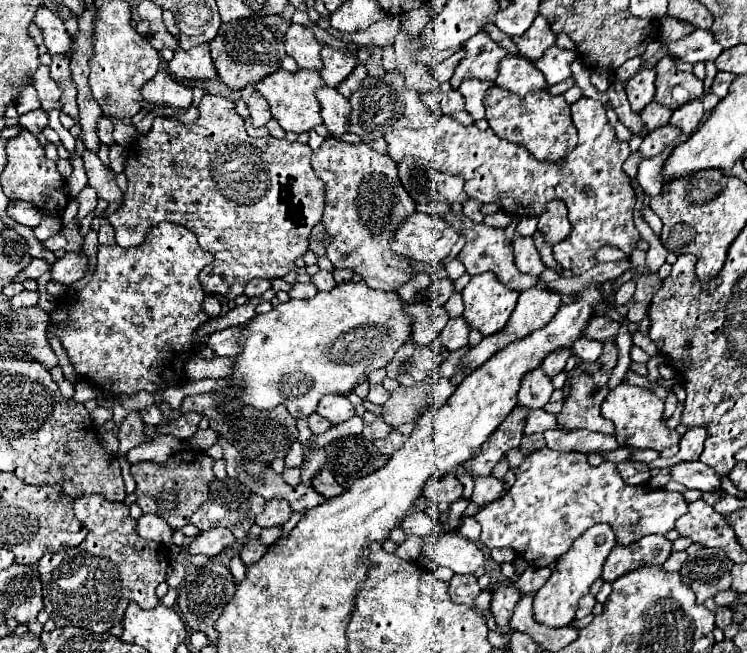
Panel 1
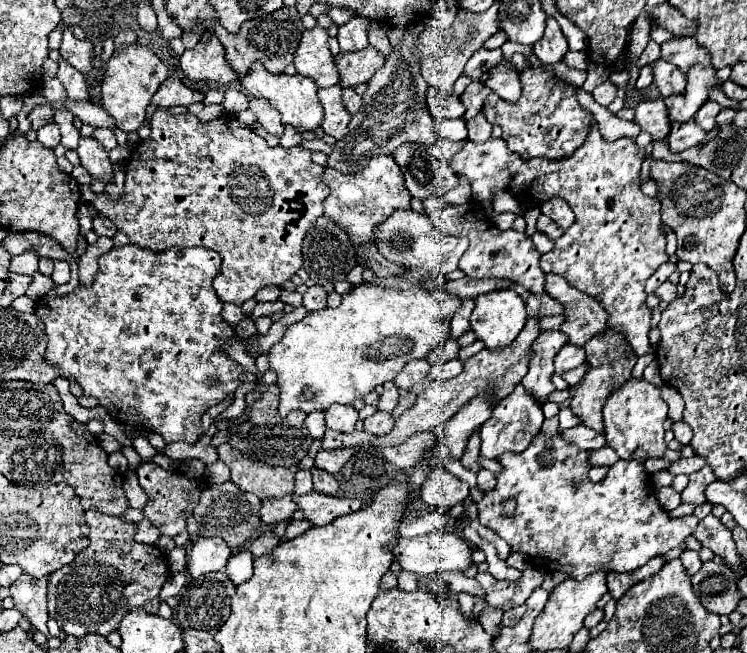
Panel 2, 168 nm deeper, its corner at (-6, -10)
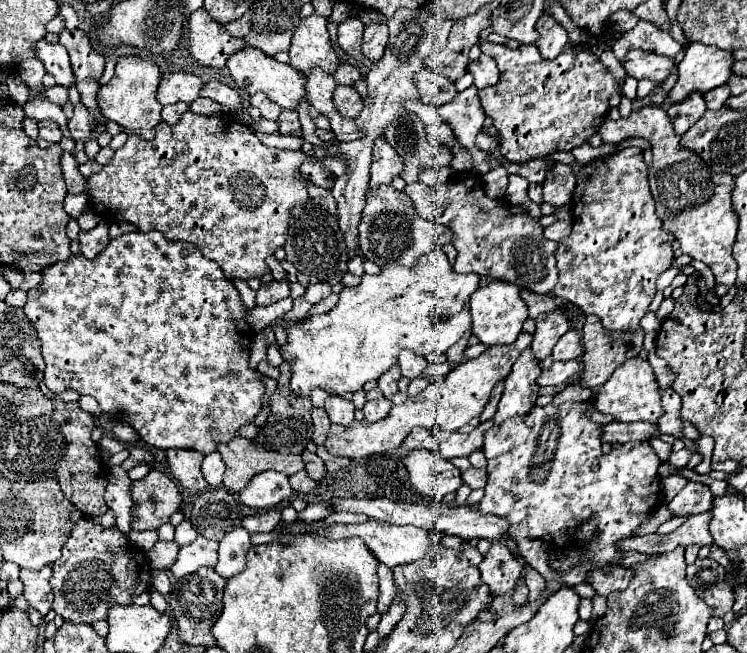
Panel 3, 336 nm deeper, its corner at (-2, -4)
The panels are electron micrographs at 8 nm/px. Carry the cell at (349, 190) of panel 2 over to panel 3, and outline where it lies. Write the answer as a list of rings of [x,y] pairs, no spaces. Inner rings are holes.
[[[384,136],[376,138],[372,152],[372,168],[370,168],[370,186],[376,188],[380,184],[390,184],[394,176],[404,170],[402,158],[392,150]]]

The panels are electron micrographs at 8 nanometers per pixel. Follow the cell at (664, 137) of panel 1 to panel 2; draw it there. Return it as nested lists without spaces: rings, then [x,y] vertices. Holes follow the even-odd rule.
[[[688,120],[684,124],[672,122],[672,128],[670,128],[670,134],[666,136],[666,142],[668,142],[670,152],[682,152],[686,148],[700,144],[704,138],[706,138],[706,132],[702,128],[698,128],[694,120]]]

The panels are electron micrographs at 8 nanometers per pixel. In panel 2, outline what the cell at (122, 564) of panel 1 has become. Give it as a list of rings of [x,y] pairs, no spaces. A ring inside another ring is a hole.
[[[96,508],[84,512],[90,528],[90,546],[74,562],[52,572],[48,584],[48,614],[66,634],[108,636],[134,606],[158,614],[160,590],[168,580],[168,560],[162,550],[134,540],[136,524],[120,516],[106,516]]]

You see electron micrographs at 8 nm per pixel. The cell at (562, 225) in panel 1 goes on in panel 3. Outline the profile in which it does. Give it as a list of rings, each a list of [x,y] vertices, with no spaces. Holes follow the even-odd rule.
[[[554,164],[554,170],[548,170],[546,180],[542,182],[544,188],[544,202],[560,208],[572,200],[572,192],[576,186],[574,172],[568,164]]]

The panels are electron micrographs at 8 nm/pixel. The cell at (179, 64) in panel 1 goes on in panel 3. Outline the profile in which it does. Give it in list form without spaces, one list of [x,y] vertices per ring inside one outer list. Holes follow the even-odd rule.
[[[196,10],[188,20],[188,46],[190,56],[200,64],[224,68],[230,54],[246,44],[226,32],[224,24],[210,18],[206,10]]]

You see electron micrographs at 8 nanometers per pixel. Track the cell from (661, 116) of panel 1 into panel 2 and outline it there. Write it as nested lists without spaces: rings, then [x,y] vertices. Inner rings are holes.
[[[694,66],[686,78],[686,92],[684,94],[676,94],[676,96],[668,96],[664,98],[666,104],[672,104],[668,108],[668,118],[672,122],[686,122],[690,120],[698,108],[708,100],[708,88],[718,86],[716,78],[714,78],[714,68],[712,66]]]

